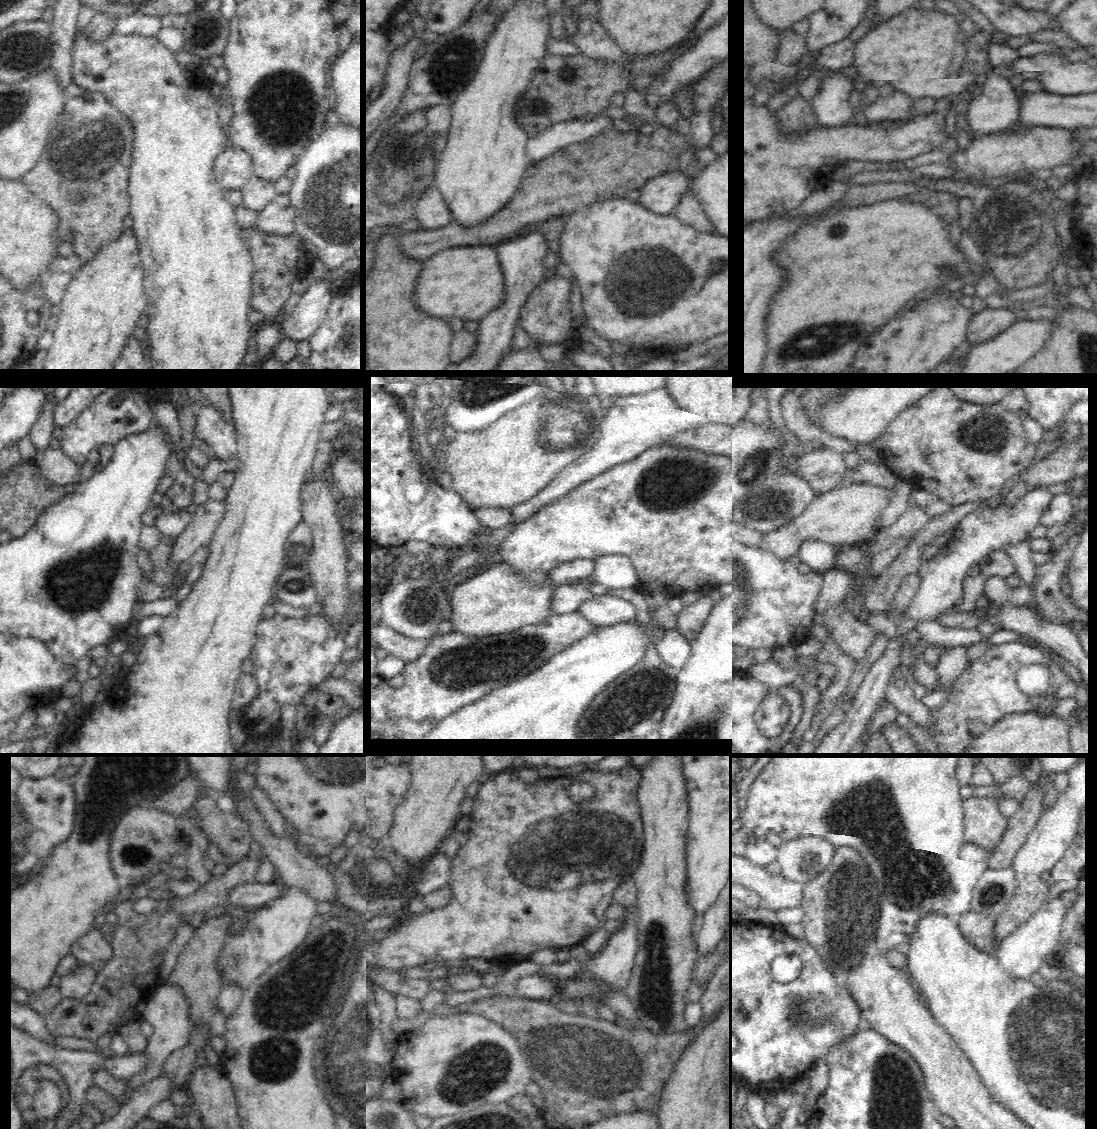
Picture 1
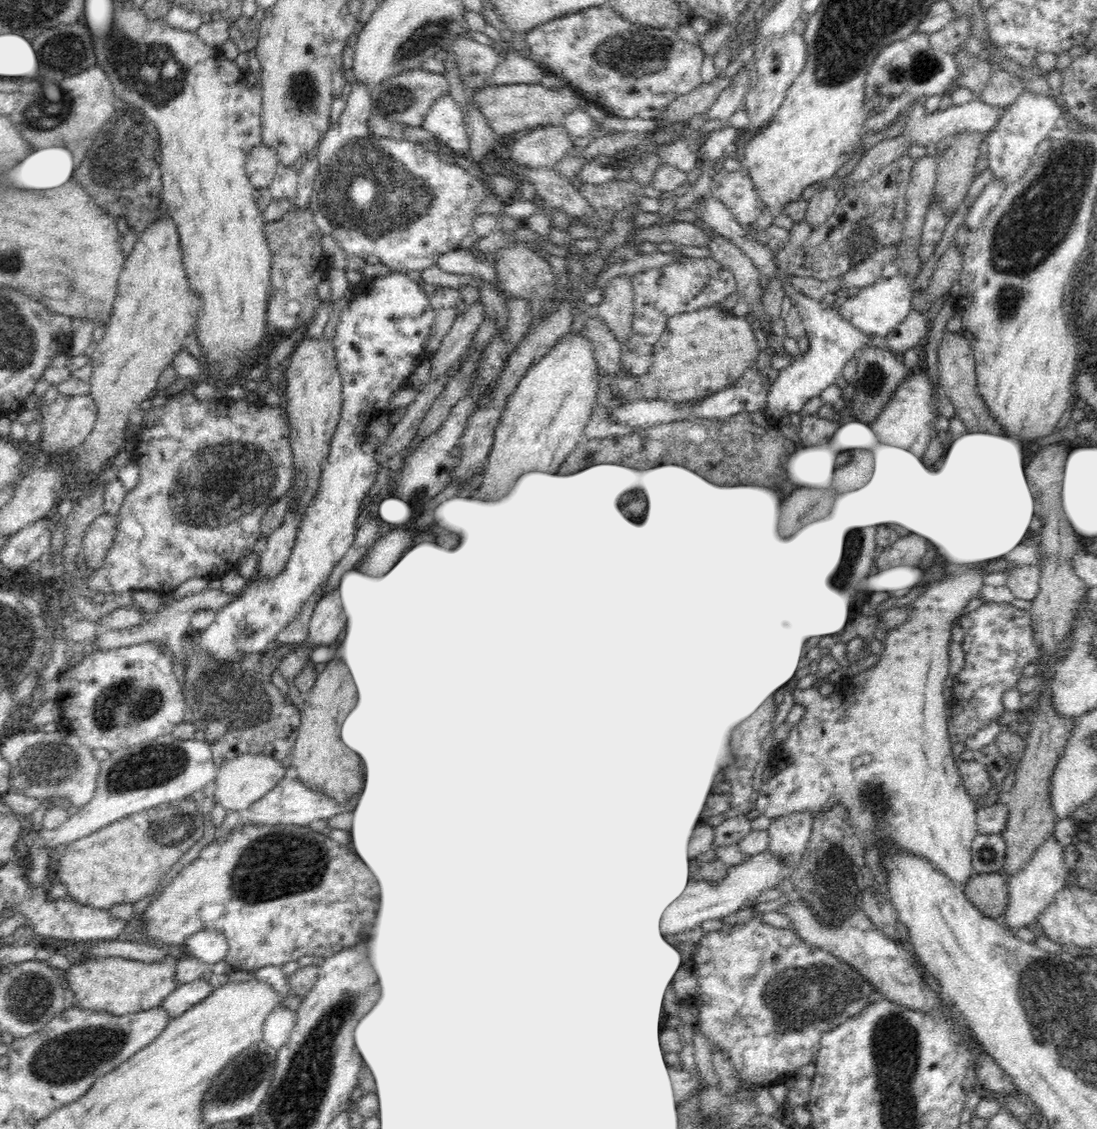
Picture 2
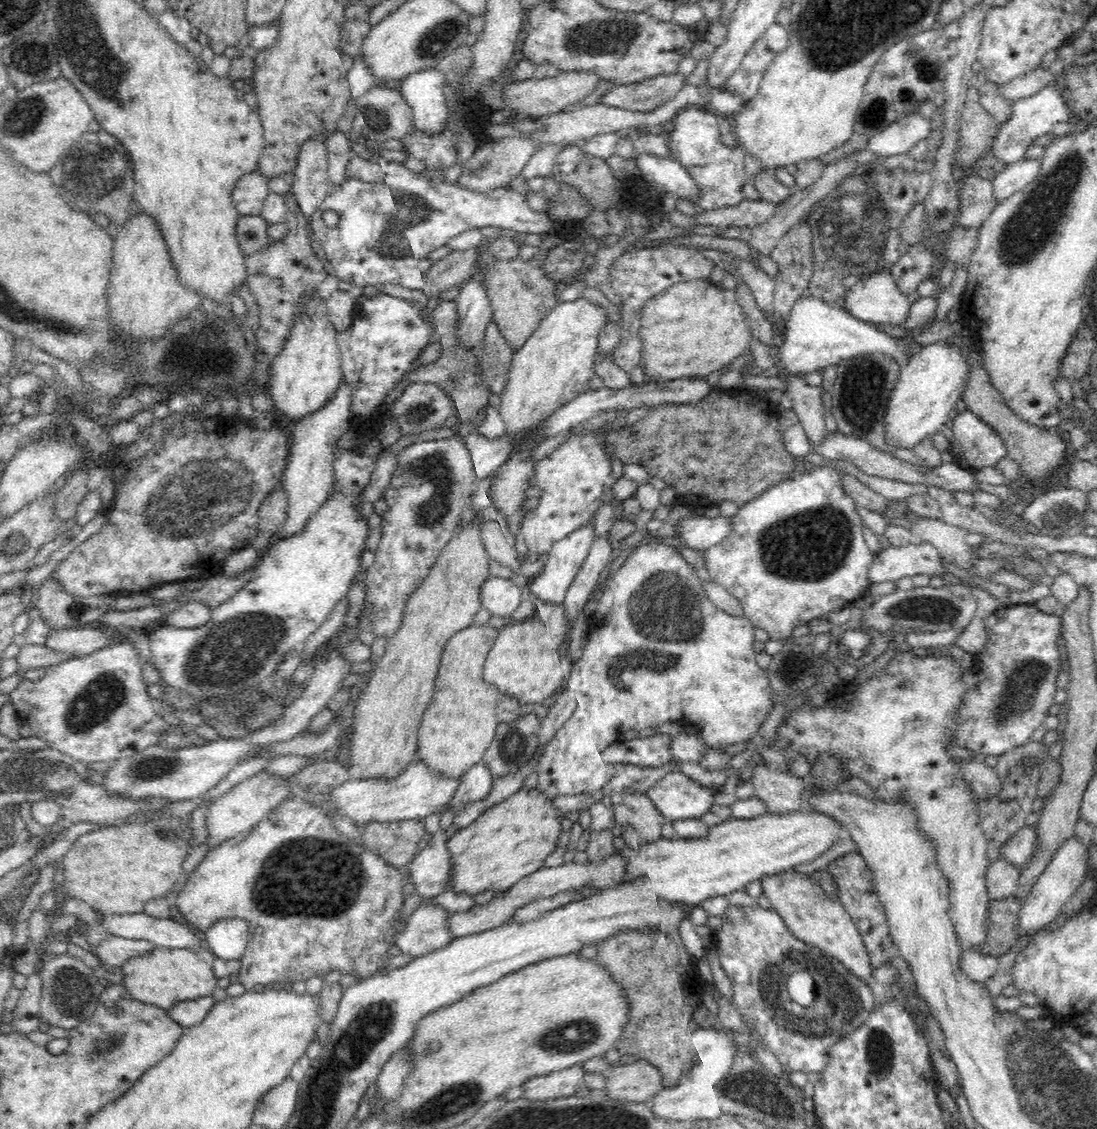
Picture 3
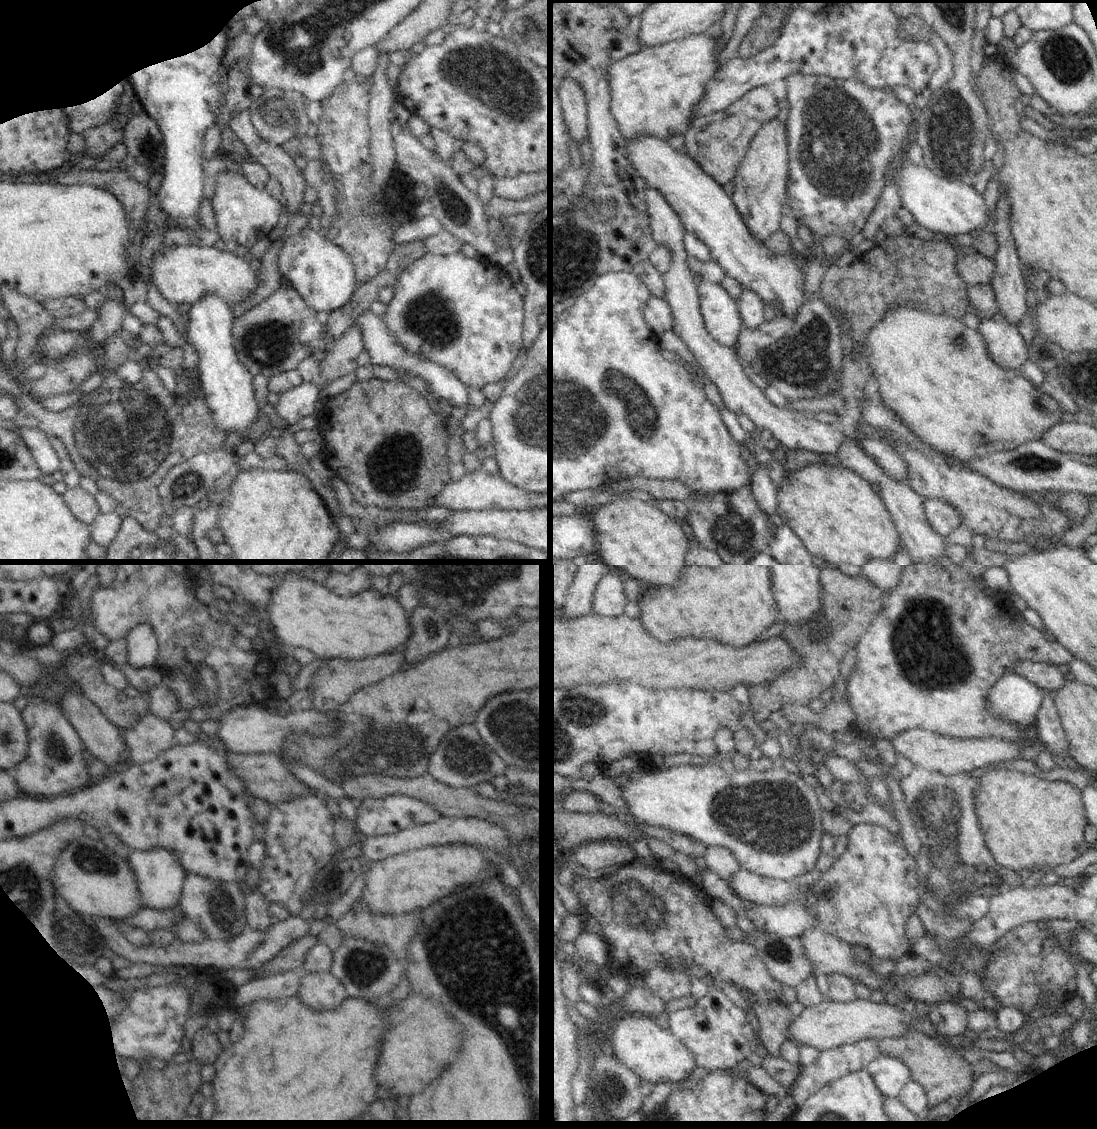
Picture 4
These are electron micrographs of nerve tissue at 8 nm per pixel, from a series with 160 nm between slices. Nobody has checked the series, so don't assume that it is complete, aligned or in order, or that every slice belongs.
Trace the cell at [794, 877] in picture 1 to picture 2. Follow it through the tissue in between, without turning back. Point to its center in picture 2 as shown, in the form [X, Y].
[789, 836]

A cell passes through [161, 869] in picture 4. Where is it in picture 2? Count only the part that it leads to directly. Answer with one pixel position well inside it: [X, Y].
[446, 122]

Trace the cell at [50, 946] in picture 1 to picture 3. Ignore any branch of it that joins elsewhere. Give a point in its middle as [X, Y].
[807, 106]

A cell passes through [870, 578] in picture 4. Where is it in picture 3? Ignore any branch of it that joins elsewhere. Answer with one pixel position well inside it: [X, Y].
[430, 869]

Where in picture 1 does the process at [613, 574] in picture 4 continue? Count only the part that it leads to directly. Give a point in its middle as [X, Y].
[433, 212]

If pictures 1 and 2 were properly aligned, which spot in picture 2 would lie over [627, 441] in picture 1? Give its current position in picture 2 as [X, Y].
[233, 834]

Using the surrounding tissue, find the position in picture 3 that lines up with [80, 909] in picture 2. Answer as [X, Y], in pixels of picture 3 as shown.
[99, 904]

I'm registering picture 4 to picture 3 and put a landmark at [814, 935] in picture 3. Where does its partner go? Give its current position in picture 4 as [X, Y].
[780, 157]

